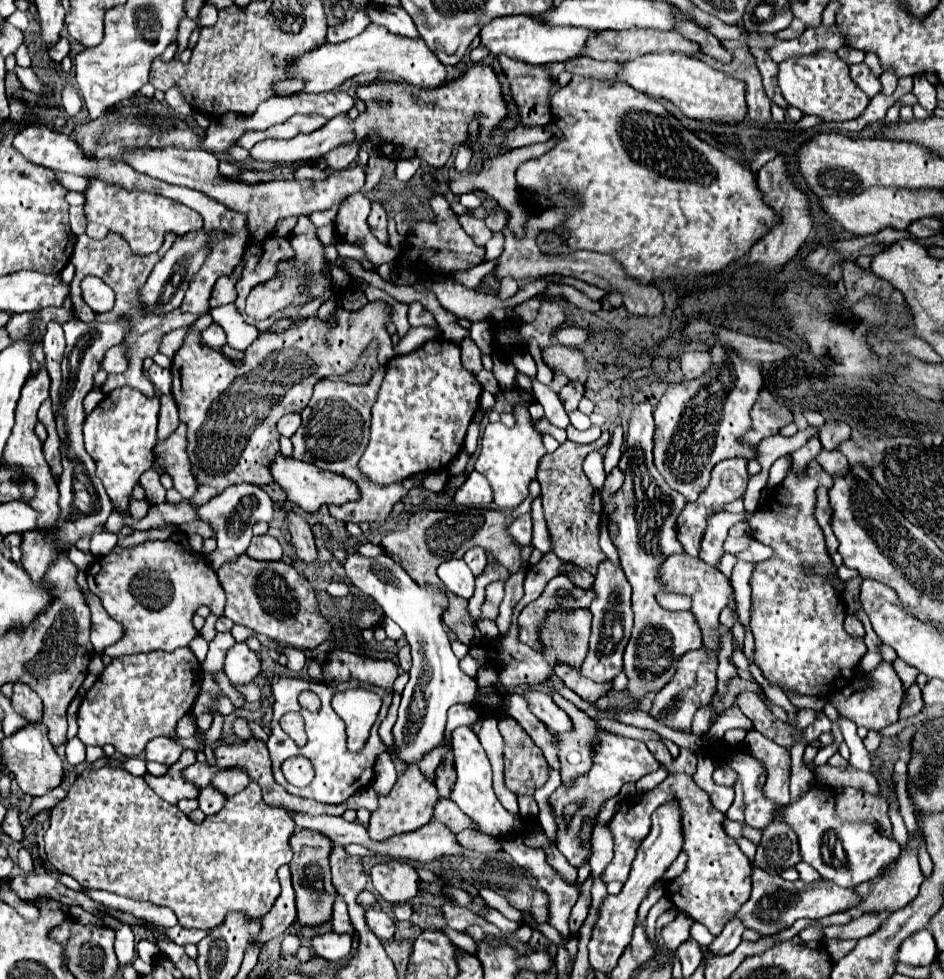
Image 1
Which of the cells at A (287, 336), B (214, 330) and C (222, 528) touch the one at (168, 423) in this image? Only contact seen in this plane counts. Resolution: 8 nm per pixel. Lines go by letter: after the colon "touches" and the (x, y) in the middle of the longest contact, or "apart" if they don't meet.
A: touches (176, 407)
B: apart
C: apart

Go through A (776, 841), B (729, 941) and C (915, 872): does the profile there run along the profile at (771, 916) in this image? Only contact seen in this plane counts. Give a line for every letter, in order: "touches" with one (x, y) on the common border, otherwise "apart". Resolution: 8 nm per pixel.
A: touches (766, 871)
B: touches (740, 922)
C: touches (853, 901)

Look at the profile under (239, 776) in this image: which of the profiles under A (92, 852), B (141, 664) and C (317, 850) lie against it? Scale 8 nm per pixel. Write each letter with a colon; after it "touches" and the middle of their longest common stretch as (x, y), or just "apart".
A: touches (239, 791)
B: apart
C: apart

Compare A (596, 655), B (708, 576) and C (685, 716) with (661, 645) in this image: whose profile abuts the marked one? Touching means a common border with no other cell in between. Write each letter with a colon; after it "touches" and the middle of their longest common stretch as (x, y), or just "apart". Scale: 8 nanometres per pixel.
A: touches (633, 615)
B: touches (659, 567)
C: touches (674, 672)

